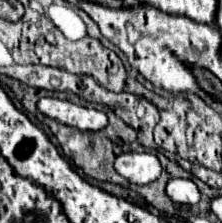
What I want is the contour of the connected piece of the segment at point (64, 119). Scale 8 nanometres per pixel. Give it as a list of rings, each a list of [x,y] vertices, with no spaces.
[[[43,97],[37,101],[37,107],[43,115],[81,131],[101,131],[107,127],[107,115],[103,111],[81,107],[65,99]]]

